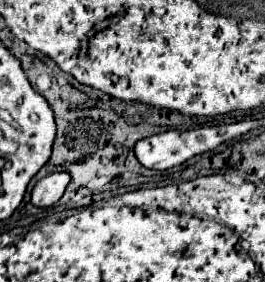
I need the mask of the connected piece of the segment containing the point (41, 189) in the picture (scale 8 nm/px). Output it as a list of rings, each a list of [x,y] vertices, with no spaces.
[[[51,173],[39,179],[31,191],[31,203],[35,207],[51,207],[61,199],[69,179],[71,179],[69,173]]]

